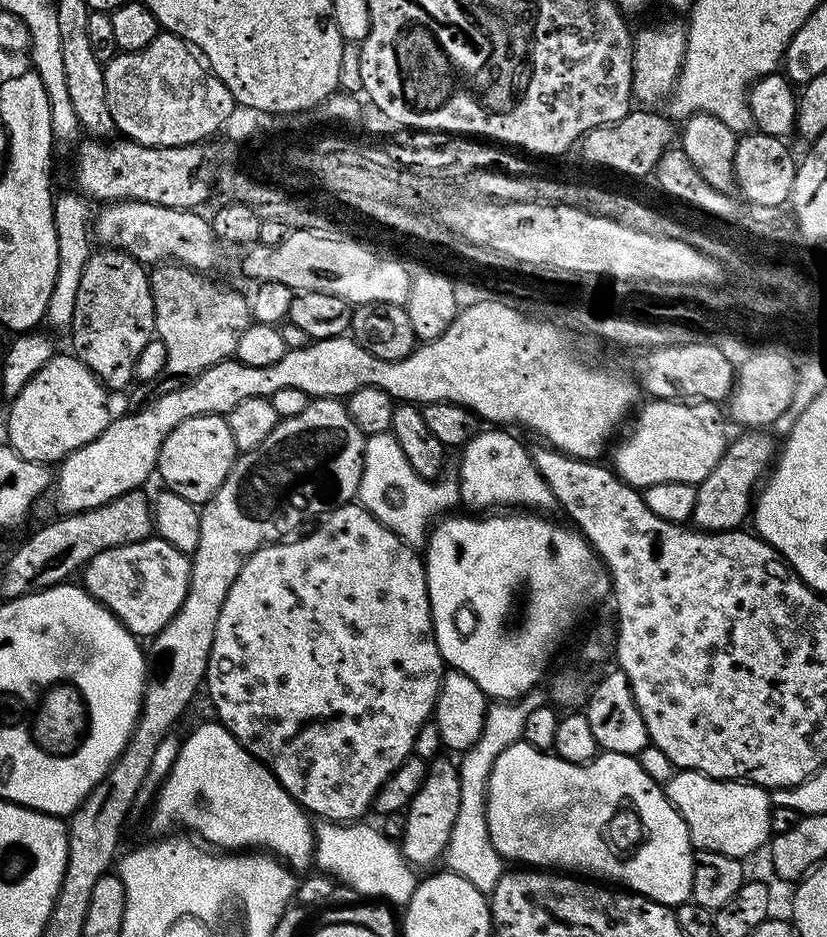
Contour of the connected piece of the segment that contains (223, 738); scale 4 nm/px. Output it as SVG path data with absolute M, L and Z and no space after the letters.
M219 722L211 723L212 724L198 725L188 737L186 735L183 737L180 749L178 750L177 760L173 764L172 772L166 777L164 784L160 788L159 795L155 798L154 811L156 810L156 813L152 816L153 822L160 828L168 828L171 824L180 823L182 827L189 828L189 830L184 830L187 830L189 833L197 832L197 834L192 834L199 837L205 845L211 846L216 850L263 850L265 853L279 858L292 870L304 867L307 862L309 864L314 852L314 828L313 825L308 825L309 817L306 815L304 809L301 808L300 805L297 804L296 799L280 785L276 775L268 769L257 756L250 754L236 741L234 734L230 734L230 730L226 730L223 724Z

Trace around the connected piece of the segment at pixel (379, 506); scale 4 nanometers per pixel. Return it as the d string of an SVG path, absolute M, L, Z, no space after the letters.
M391 431L374 434L365 439L359 503L363 504L366 510L370 510L370 514L374 514L378 522L385 524L394 534L398 534L398 538L402 538L417 550L425 547L428 534L437 521L452 510L447 508L460 504L459 479L444 479L427 480L414 474L414 466L406 462L406 454L402 454L402 446L398 446Z

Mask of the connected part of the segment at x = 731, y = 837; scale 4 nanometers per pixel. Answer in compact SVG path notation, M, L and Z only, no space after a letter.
M680 770L677 771L676 777L666 785L666 791L669 802L676 807L678 814L686 822L693 849L741 858L750 854L752 850L769 843L770 814L774 805L769 793L757 784L738 780L715 780L701 772Z

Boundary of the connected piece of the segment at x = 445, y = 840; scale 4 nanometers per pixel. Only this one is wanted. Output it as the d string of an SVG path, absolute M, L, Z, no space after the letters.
M436 758L428 764L428 774L422 786L414 794L406 809L406 826L402 839L402 851L408 863L413 866L432 864L444 855L452 837L454 822L458 818L462 790L460 789L460 769L443 758Z

